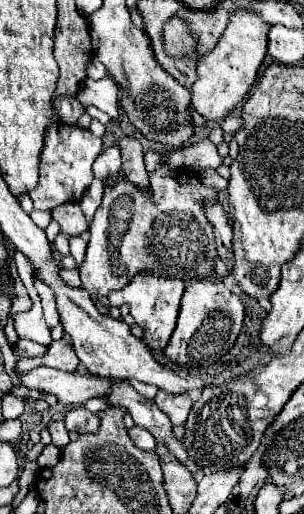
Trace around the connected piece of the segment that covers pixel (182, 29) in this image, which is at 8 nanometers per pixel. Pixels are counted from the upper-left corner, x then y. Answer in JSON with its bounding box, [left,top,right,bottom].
[164,18,196,58]

